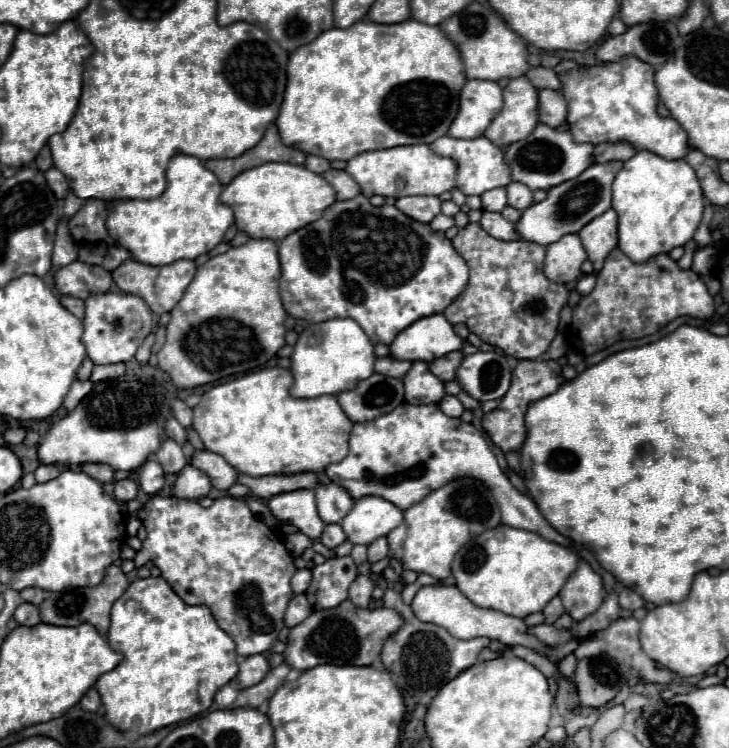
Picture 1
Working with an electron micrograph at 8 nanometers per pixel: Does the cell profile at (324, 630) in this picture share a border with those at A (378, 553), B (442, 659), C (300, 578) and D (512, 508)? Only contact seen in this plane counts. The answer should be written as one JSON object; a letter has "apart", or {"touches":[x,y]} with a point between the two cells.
{"A":"apart","B":{"touches":[394,632]},"C":"apart","D":"apart"}

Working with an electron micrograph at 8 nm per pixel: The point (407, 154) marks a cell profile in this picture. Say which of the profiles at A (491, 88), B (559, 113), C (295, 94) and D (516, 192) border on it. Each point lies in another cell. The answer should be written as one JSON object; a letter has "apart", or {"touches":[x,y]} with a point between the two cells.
{"A":"apart","B":"apart","C":{"touches":[387,148]},"D":"apart"}

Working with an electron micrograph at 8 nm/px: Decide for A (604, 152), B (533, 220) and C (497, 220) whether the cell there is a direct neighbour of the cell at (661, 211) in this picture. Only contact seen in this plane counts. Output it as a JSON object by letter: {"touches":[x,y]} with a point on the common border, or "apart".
{"A":{"touches":[631,157]},"B":{"touches":[611,184]},"C":"apart"}

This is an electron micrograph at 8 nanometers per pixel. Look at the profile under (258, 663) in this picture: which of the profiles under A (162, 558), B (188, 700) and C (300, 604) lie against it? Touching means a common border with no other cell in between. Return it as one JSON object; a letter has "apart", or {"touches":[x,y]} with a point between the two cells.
{"A":{"touches":[251,654]},"B":{"touches":[237,671]},"C":"apart"}

